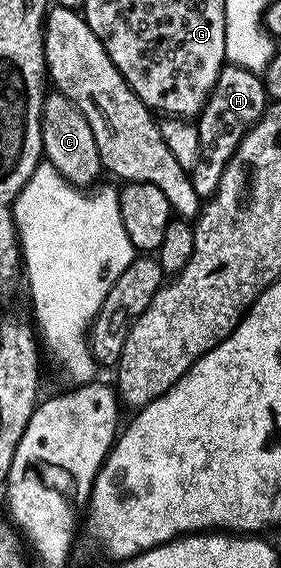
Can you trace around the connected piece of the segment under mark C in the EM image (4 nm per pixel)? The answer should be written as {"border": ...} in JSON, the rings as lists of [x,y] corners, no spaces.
{"border":[[[52,89],[45,94],[42,113],[40,114],[40,132],[44,146],[43,158],[58,169],[58,173],[67,183],[81,189],[88,189],[99,175],[102,175],[98,144],[94,141],[94,133],[86,117],[82,117],[82,109],[70,101],[60,91]]]}

